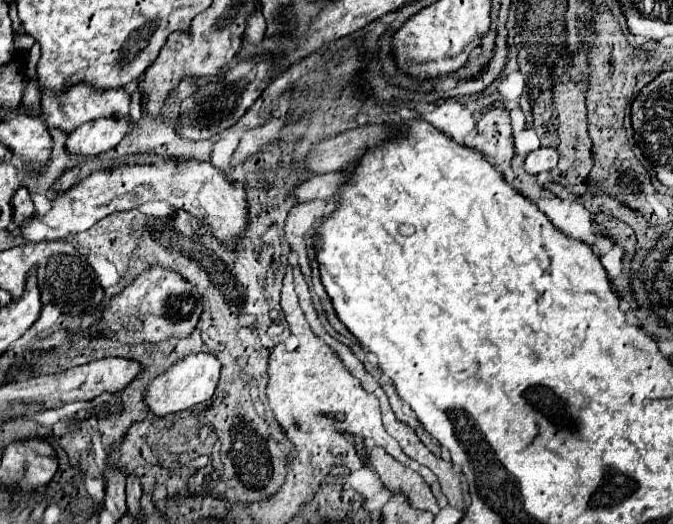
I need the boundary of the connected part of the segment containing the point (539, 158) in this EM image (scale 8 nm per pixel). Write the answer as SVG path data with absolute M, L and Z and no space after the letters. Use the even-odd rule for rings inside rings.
M540 147L536 151L532 151L528 157L526 157L526 163L524 163L524 169L526 173L532 173L532 175L538 175L542 171L550 171L558 165L558 149L554 147Z

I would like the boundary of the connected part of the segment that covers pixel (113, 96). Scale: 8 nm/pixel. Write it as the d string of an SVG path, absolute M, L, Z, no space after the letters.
M76 85L76 87L70 87L62 95L44 93L44 97L42 97L42 119L48 129L58 129L68 135L82 123L88 123L88 121L94 121L100 117L118 117L118 119L128 117L132 121L130 95L124 89L108 89L106 93L98 93L98 91L90 89L88 85Z

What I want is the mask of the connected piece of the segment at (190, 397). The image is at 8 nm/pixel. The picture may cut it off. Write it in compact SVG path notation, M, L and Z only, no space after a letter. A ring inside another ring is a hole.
M196 353L196 355L190 355L190 357L182 359L180 363L172 365L166 373L156 377L150 383L150 387L146 389L146 401L148 401L150 411L158 417L166 417L170 413L190 409L198 403L210 401L214 397L216 387L218 387L220 369L222 369L222 363L210 353Z

